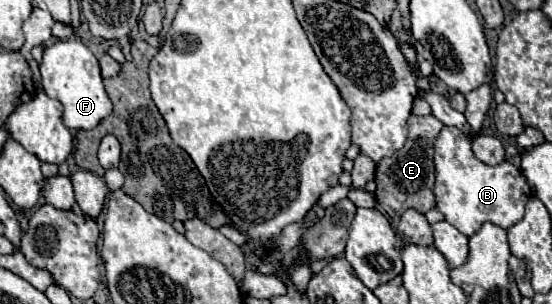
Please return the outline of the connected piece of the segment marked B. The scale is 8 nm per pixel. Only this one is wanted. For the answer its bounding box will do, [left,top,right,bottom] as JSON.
[433,127,531,237]

